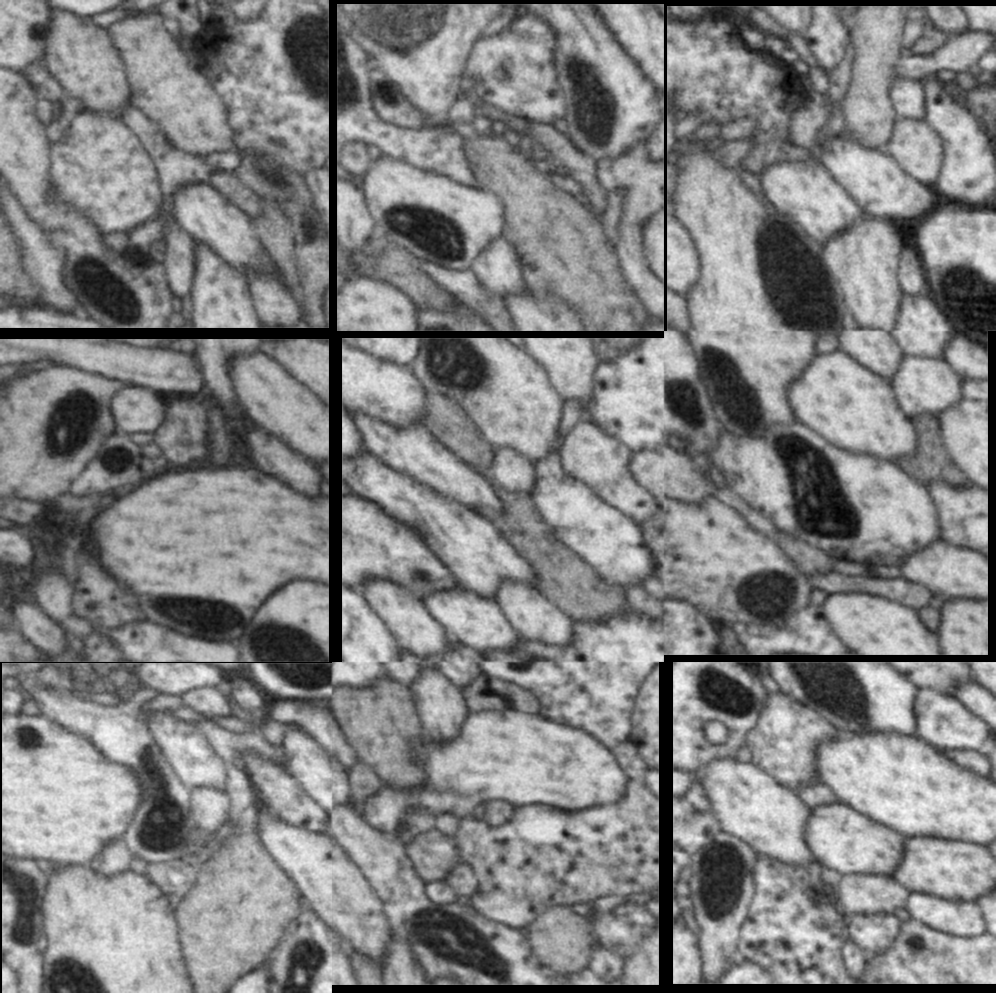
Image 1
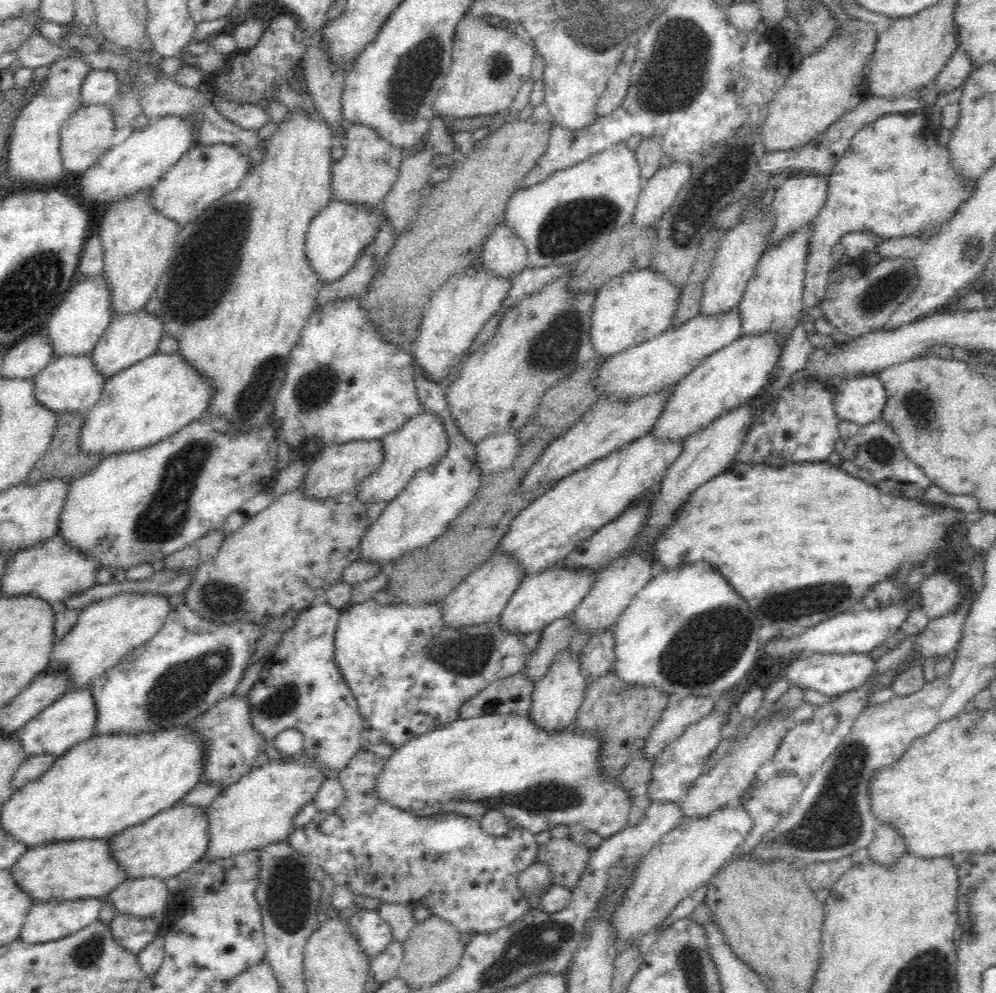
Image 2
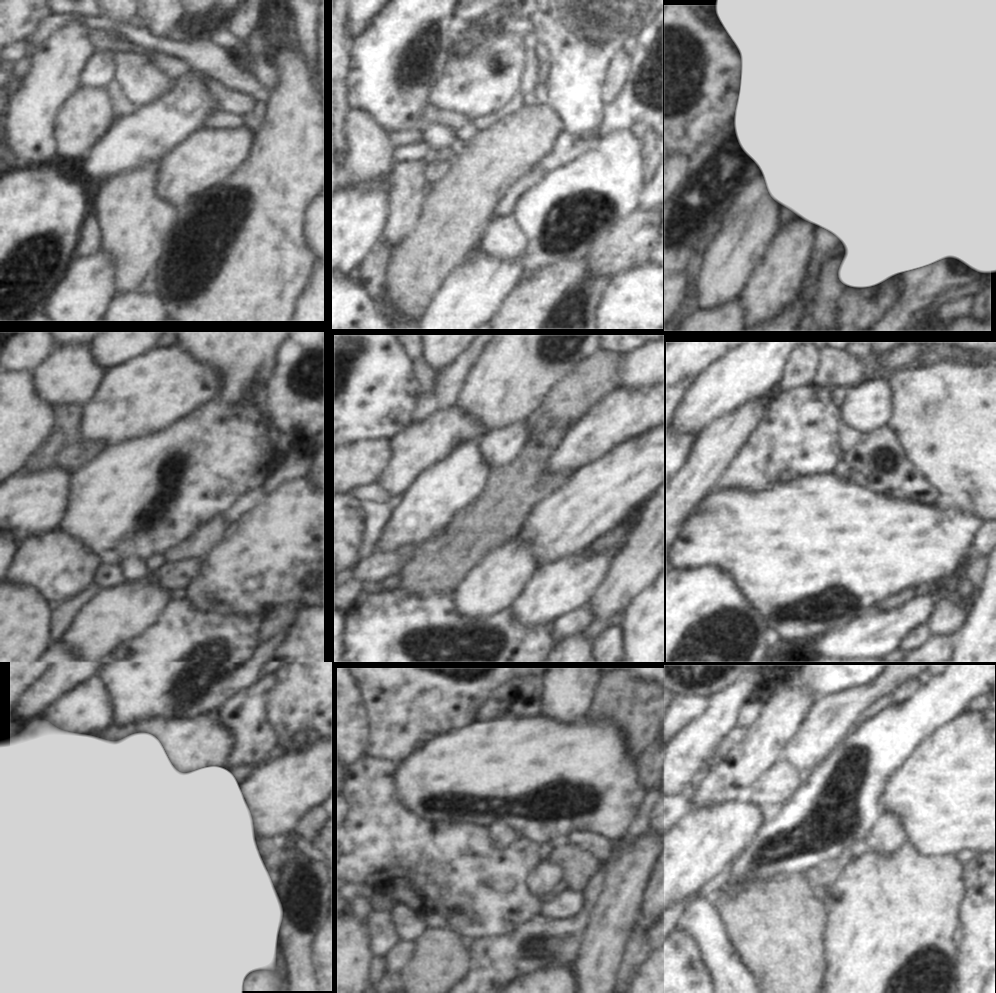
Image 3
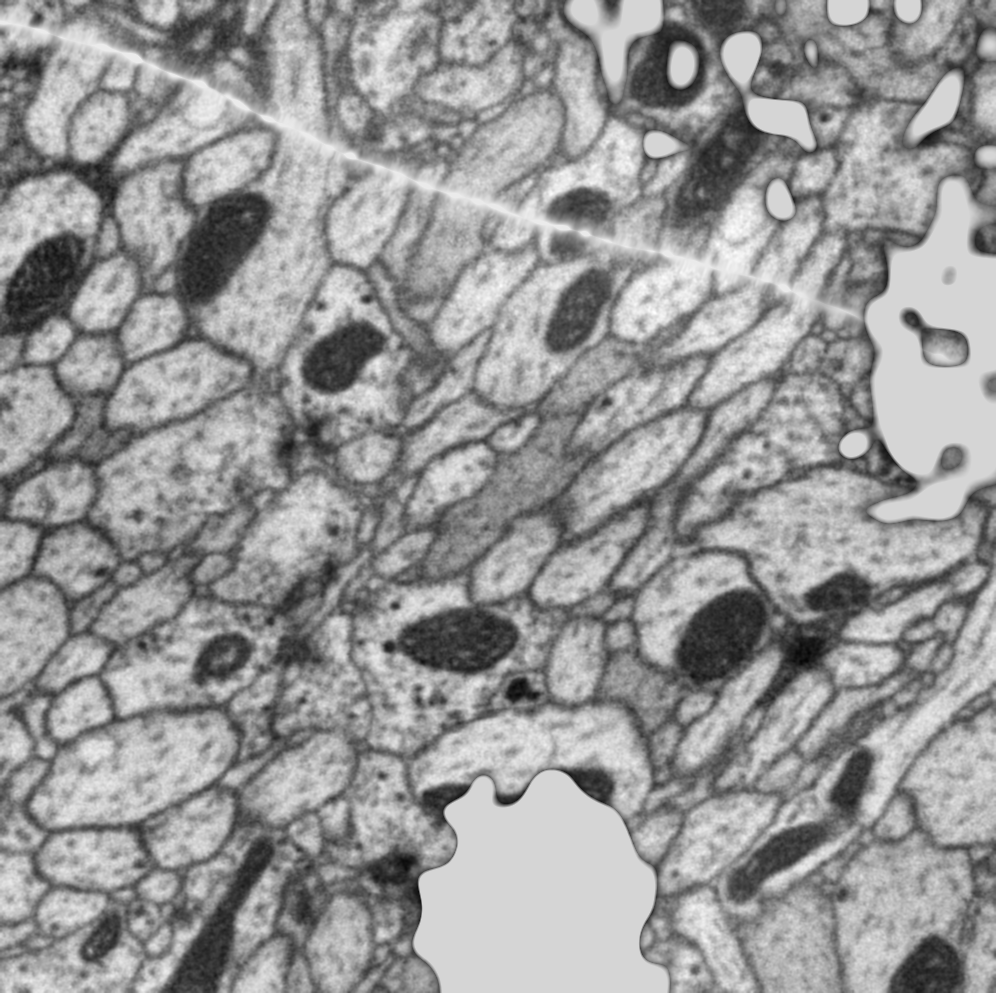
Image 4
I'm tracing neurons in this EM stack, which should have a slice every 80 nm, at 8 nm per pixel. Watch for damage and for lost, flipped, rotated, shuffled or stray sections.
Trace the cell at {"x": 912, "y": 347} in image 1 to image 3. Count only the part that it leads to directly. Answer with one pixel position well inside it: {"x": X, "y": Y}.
{"x": 81, "y": 300}

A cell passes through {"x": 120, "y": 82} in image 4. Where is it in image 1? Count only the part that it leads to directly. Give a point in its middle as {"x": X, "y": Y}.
{"x": 906, "y": 96}

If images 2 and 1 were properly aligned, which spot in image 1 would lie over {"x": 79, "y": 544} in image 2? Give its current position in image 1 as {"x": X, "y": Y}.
{"x": 908, "y": 536}

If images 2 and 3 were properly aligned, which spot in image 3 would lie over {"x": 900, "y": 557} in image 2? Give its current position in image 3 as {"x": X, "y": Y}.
{"x": 901, "y": 567}

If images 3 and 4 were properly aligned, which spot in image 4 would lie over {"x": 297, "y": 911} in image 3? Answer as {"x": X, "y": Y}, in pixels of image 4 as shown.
{"x": 292, "y": 916}

